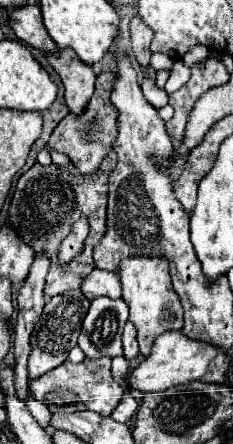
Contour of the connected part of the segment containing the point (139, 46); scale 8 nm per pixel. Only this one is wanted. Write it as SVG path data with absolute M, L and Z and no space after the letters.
M135 16L135 18L131 20L129 28L131 28L133 54L135 54L137 62L139 62L143 68L147 68L147 66L149 66L149 56L151 56L149 44L151 44L151 38L153 38L153 30L149 30L139 16Z

